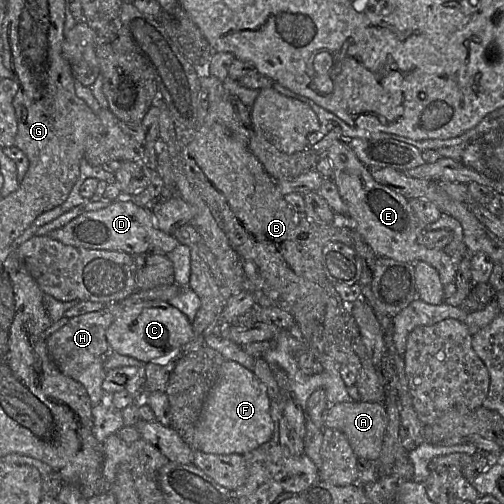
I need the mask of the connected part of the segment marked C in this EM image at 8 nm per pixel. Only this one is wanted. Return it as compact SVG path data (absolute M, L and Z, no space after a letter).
M151 300L132 305L116 302L106 304L105 307L114 316L106 331L110 350L135 358L144 364L160 363L168 359L193 337L193 328L187 316L168 302Z

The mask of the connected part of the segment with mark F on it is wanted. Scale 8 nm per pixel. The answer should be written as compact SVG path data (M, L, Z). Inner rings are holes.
M225 360L192 429L192 449L207 454L244 455L270 441L273 427L266 386L252 370L235 361Z

